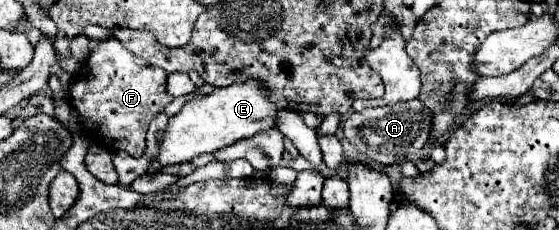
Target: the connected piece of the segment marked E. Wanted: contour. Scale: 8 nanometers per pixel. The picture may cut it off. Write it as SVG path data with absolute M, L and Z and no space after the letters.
M243 80L237 84L231 84L227 88L215 88L211 94L199 100L187 102L179 114L175 114L161 140L161 150L157 160L149 166L149 174L159 172L167 164L183 164L191 160L193 156L215 152L223 146L229 146L237 140L249 138L257 132L269 130L277 126L277 114L281 108L277 108L269 100L269 90L263 86L261 80Z

